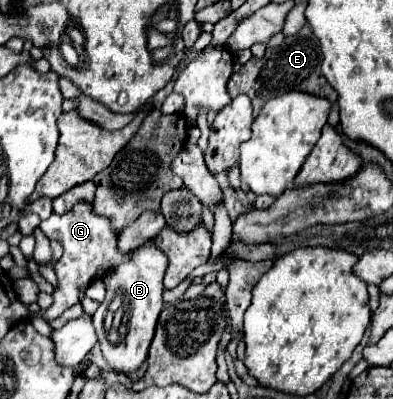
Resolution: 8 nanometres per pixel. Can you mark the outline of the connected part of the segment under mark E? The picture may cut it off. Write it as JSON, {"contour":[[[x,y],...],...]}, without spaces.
{"contour":[[[304,25],[296,35],[286,37],[278,49],[266,49],[266,55],[262,59],[252,57],[238,73],[234,73],[228,79],[228,93],[230,97],[246,93],[252,99],[254,115],[262,111],[268,99],[284,95],[288,91],[302,91],[302,93],[326,97],[326,91],[320,89],[322,85],[326,85],[320,65],[322,65],[322,53],[320,53],[318,39],[312,35],[310,27]]]}

